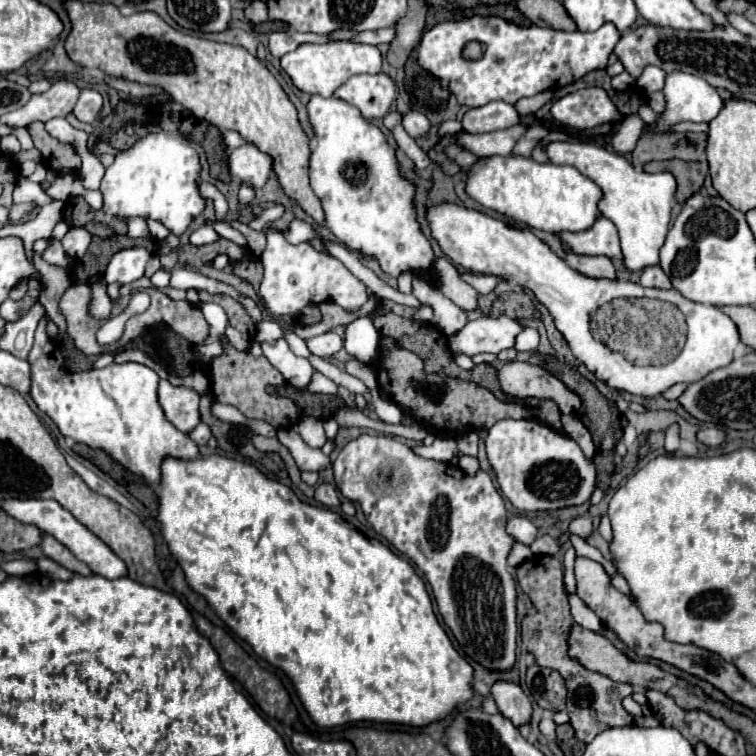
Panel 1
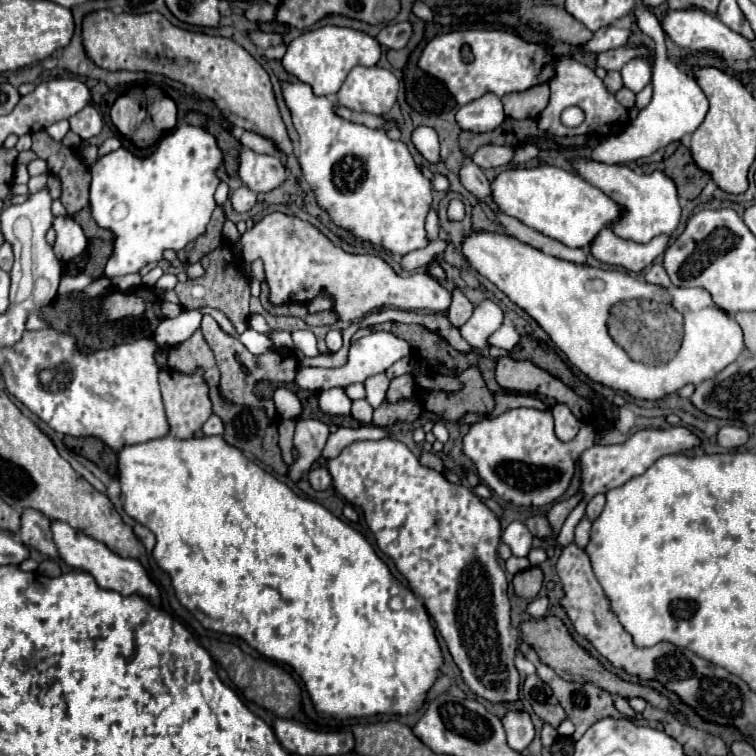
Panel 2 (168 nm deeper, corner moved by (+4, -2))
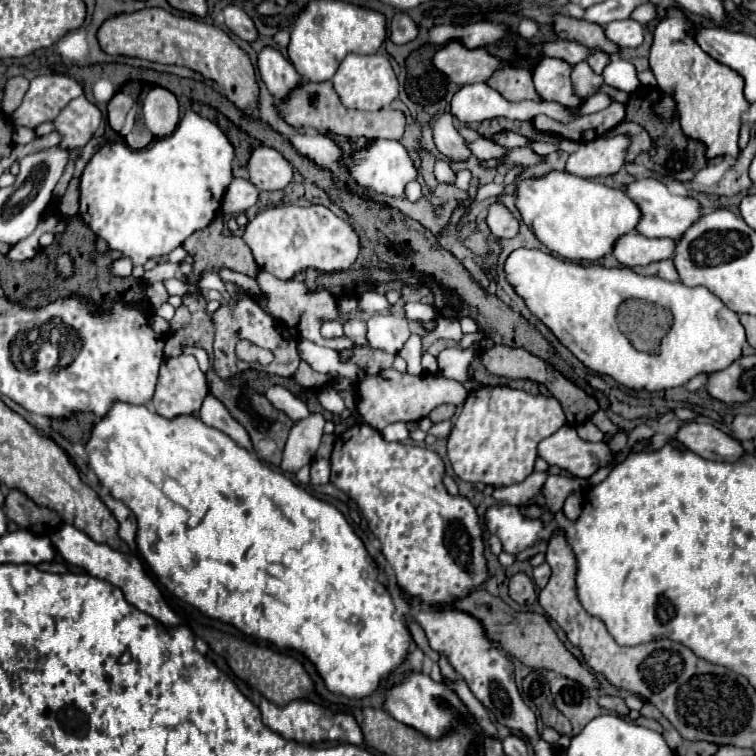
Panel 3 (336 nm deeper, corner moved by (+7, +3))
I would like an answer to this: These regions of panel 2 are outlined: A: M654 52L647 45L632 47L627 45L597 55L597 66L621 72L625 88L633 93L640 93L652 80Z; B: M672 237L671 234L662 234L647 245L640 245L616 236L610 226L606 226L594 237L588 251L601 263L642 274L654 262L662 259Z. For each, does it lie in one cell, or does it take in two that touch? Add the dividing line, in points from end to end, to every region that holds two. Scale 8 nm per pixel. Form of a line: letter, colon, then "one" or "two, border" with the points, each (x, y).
A: two, border (651, 65), (643, 58), (637, 57), (629, 61), (621, 71)
B: one

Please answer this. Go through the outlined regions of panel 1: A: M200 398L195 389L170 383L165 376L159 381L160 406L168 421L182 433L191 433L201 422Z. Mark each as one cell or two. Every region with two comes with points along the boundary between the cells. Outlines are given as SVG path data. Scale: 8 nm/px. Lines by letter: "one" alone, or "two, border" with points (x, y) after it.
A: one

